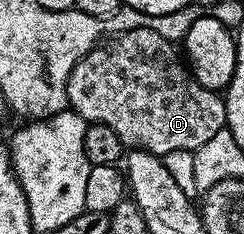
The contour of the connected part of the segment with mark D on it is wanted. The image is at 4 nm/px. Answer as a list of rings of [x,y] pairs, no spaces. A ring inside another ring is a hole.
[[[153,28],[130,29],[119,32],[115,37],[105,38],[86,53],[69,73],[66,85],[68,107],[89,123],[101,123],[114,129],[125,148],[149,151],[161,157],[172,150],[196,151],[206,145],[214,133],[225,130],[228,121],[226,105],[217,92],[198,83],[181,52],[175,49],[172,41],[159,36]]]

